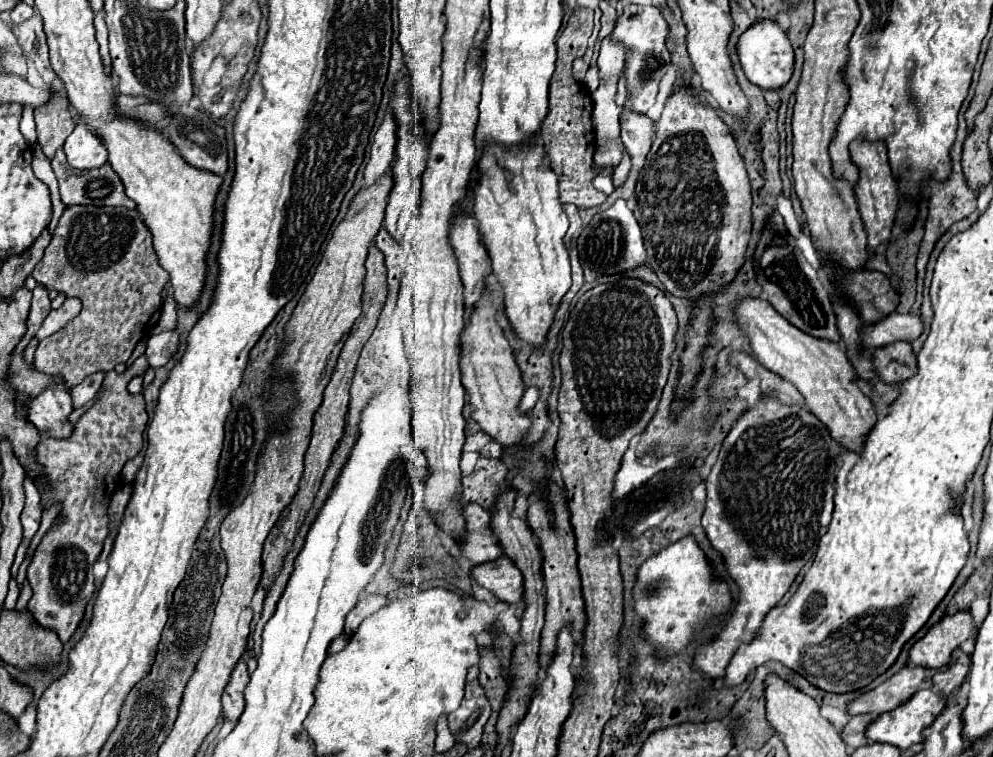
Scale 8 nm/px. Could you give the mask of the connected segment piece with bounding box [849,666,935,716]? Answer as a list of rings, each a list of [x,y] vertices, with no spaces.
[[[901,668],[895,676],[879,684],[877,688],[857,696],[849,702],[849,714],[873,714],[879,716],[883,712],[889,712],[897,708],[901,702],[911,698],[915,692],[923,688],[931,688],[931,678],[935,670],[923,670],[923,668]]]

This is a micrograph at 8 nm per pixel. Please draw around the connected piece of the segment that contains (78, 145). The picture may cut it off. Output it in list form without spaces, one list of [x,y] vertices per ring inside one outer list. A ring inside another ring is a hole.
[[[79,122],[75,130],[69,134],[69,138],[65,140],[65,154],[69,166],[77,170],[99,168],[107,160],[103,140],[93,130],[89,130],[83,122]]]

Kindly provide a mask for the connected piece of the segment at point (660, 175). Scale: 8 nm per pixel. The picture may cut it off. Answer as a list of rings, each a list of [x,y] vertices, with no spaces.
[[[677,92],[673,94],[667,102],[665,102],[665,110],[657,122],[657,132],[655,132],[655,140],[653,140],[653,146],[651,146],[651,152],[647,156],[647,162],[639,174],[639,182],[637,182],[637,188],[635,188],[635,198],[637,198],[637,204],[633,208],[633,214],[643,230],[643,240],[645,240],[645,248],[647,248],[647,260],[651,264],[651,268],[657,272],[659,280],[665,284],[665,290],[679,296],[679,298],[697,298],[701,294],[709,294],[709,292],[715,292],[719,284],[727,284],[729,280],[733,280],[735,272],[741,268],[743,264],[743,258],[745,258],[745,248],[747,248],[747,242],[749,242],[749,232],[751,232],[751,186],[749,186],[749,178],[745,174],[745,164],[743,164],[743,156],[739,154],[737,150],[737,144],[731,136],[731,130],[727,128],[727,124],[721,122],[721,118],[697,104],[689,92]]]

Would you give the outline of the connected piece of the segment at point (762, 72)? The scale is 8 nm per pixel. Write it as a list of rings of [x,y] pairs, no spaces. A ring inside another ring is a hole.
[[[757,20],[751,24],[737,40],[737,56],[741,62],[741,68],[745,76],[757,84],[759,88],[781,88],[789,82],[793,72],[793,48],[789,44],[789,38],[781,26],[777,26],[773,20]]]

